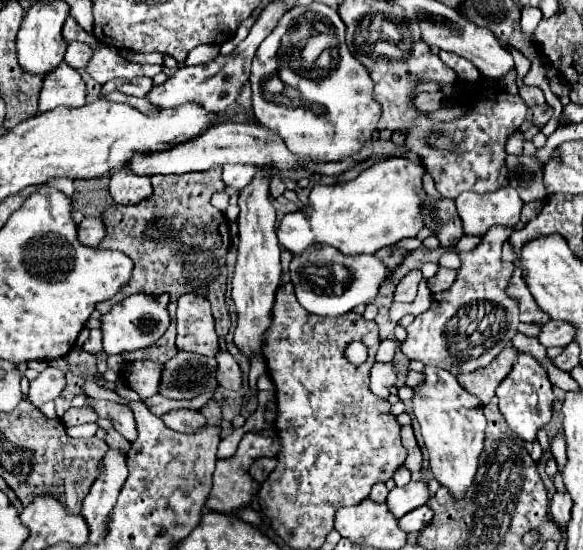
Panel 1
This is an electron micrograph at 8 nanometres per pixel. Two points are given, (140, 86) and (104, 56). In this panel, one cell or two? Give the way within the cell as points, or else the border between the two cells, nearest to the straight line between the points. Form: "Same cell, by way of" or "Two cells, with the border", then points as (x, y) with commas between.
Two cells, with the border (102, 86), (105, 85), (105, 83), (108, 83), (109, 81), (116, 79), (131, 80), (135, 77), (140, 76), (152, 78)

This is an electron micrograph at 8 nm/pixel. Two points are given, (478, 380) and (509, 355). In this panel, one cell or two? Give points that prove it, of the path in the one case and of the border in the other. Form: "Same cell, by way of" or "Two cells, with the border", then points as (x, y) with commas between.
Same cell, by way of (497, 374)

